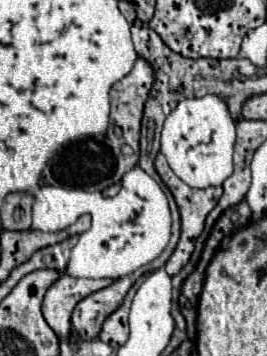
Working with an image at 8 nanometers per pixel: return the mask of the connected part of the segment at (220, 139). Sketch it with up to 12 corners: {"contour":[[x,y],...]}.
{"contour":[[216,96],[182,100],[160,152],[198,188],[232,174],[234,122]]}

